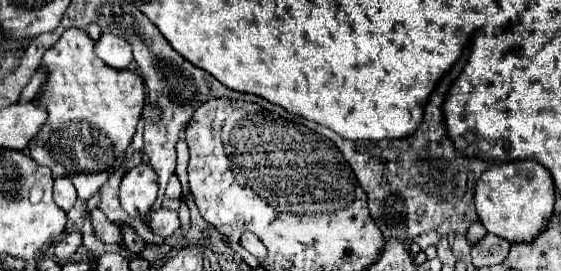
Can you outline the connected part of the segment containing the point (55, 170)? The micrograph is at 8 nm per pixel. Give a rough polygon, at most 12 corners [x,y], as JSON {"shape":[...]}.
{"shape":[[68,29],[30,155],[88,201],[124,163],[142,77]]}

